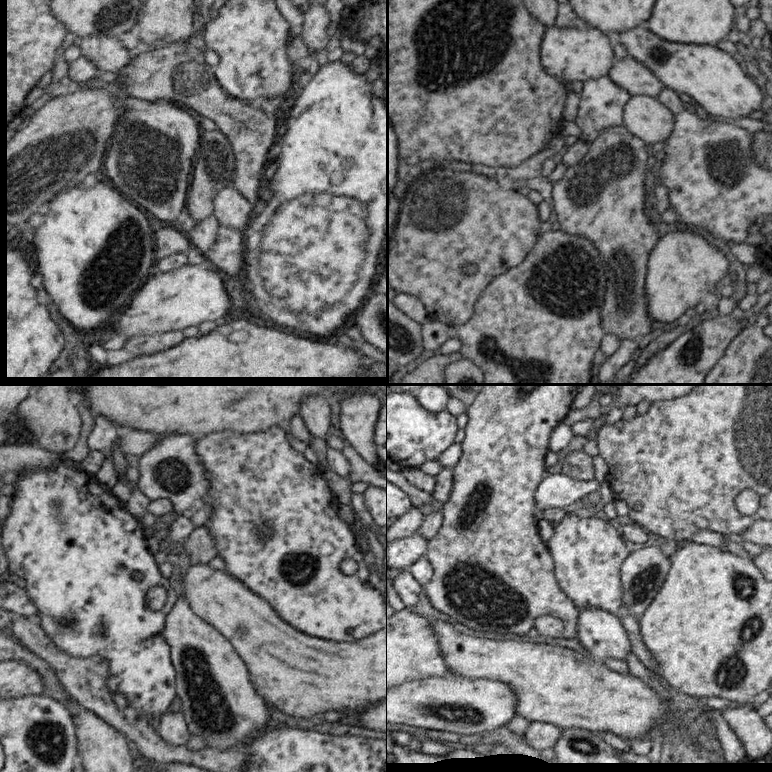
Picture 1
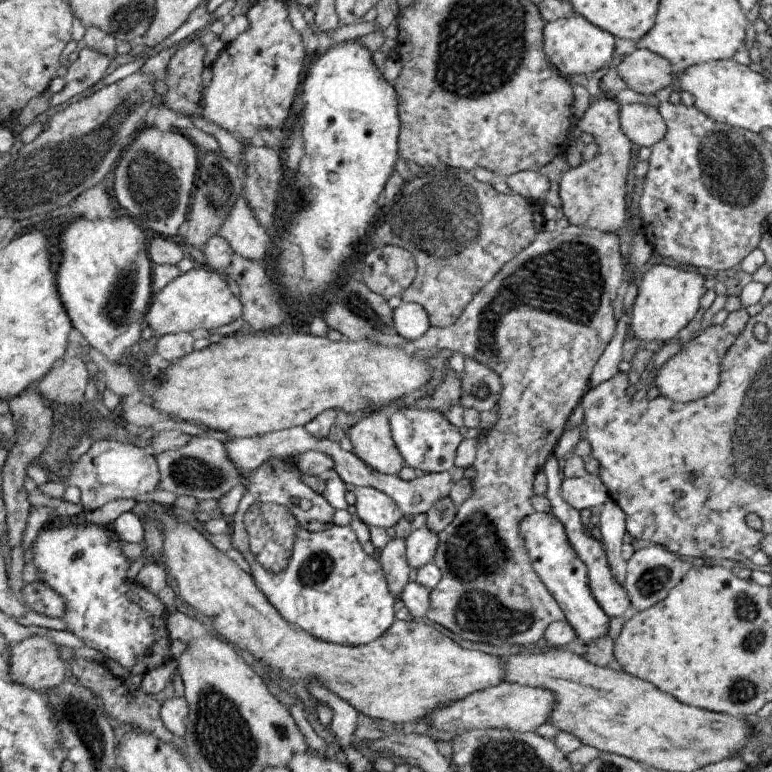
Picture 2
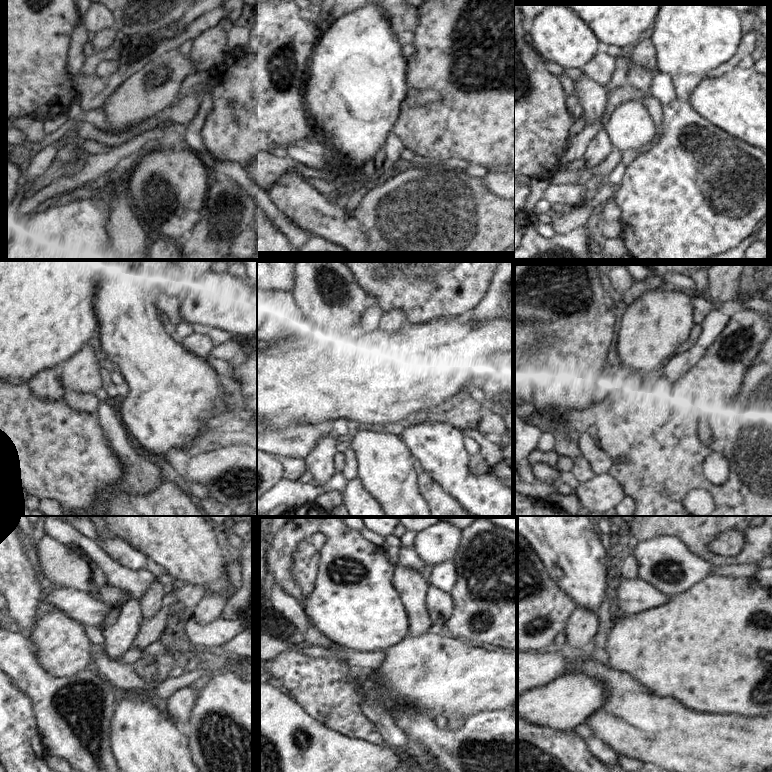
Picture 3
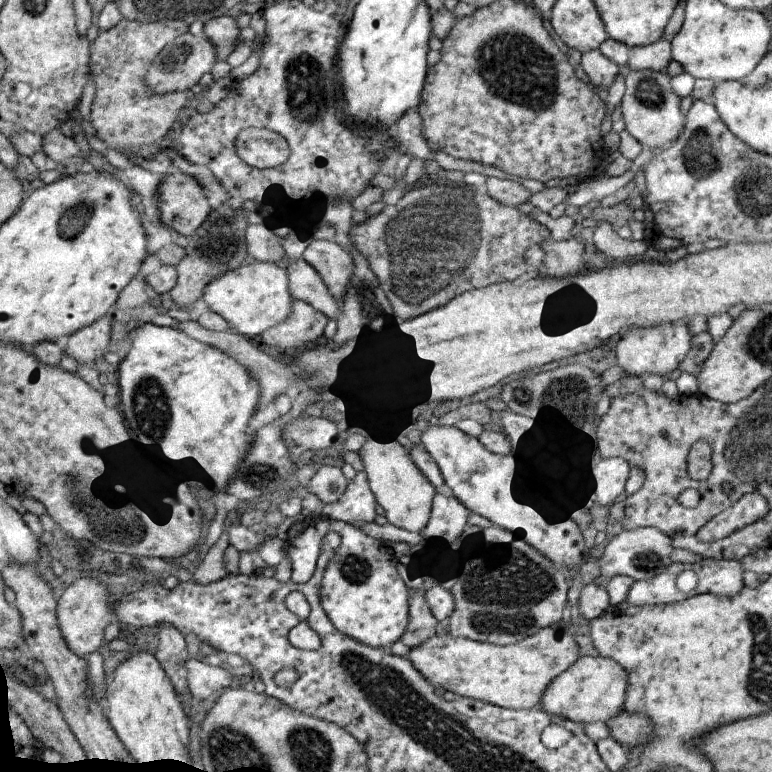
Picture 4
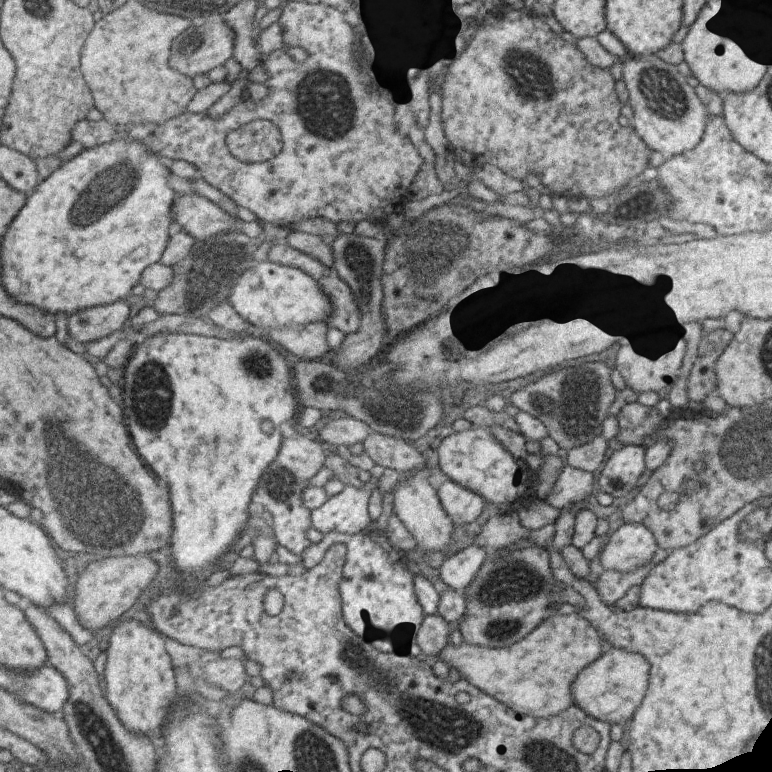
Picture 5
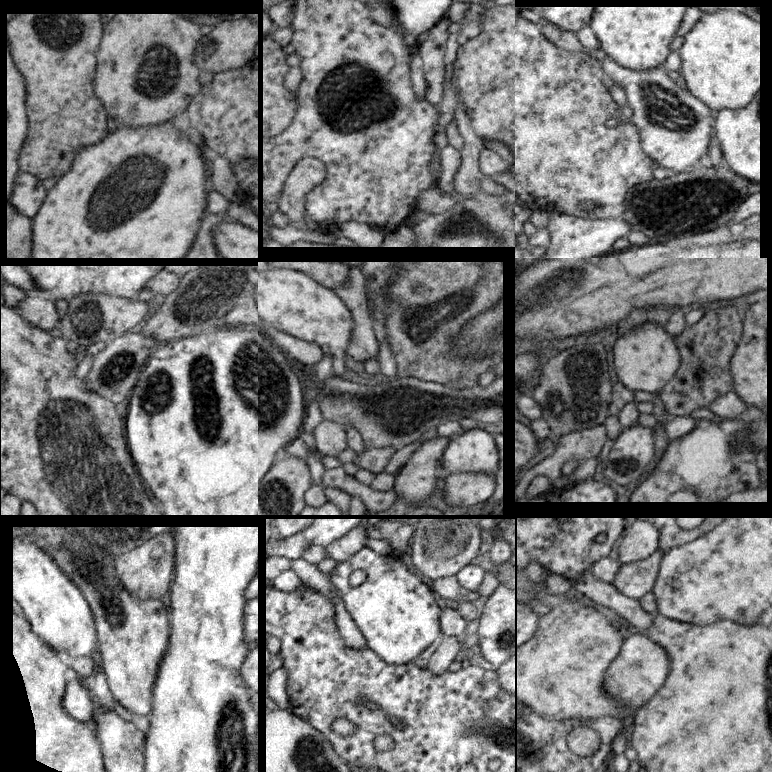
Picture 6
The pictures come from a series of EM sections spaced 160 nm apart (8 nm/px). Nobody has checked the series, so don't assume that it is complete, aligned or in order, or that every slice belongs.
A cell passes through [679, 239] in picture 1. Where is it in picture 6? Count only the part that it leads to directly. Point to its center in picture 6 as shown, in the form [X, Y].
[646, 357]

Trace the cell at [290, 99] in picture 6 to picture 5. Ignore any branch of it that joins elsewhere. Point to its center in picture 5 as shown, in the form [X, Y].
[259, 141]

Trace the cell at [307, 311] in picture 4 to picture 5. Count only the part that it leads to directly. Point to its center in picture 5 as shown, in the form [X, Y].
[308, 342]

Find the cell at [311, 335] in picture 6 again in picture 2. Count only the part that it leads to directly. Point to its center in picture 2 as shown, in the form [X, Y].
[201, 299]

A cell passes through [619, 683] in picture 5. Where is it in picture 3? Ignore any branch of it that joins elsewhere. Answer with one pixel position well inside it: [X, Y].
[566, 703]

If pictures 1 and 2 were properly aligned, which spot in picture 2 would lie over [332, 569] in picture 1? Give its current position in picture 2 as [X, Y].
[333, 569]

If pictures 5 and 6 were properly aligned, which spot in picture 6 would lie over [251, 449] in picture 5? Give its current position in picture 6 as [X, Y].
[252, 457]

